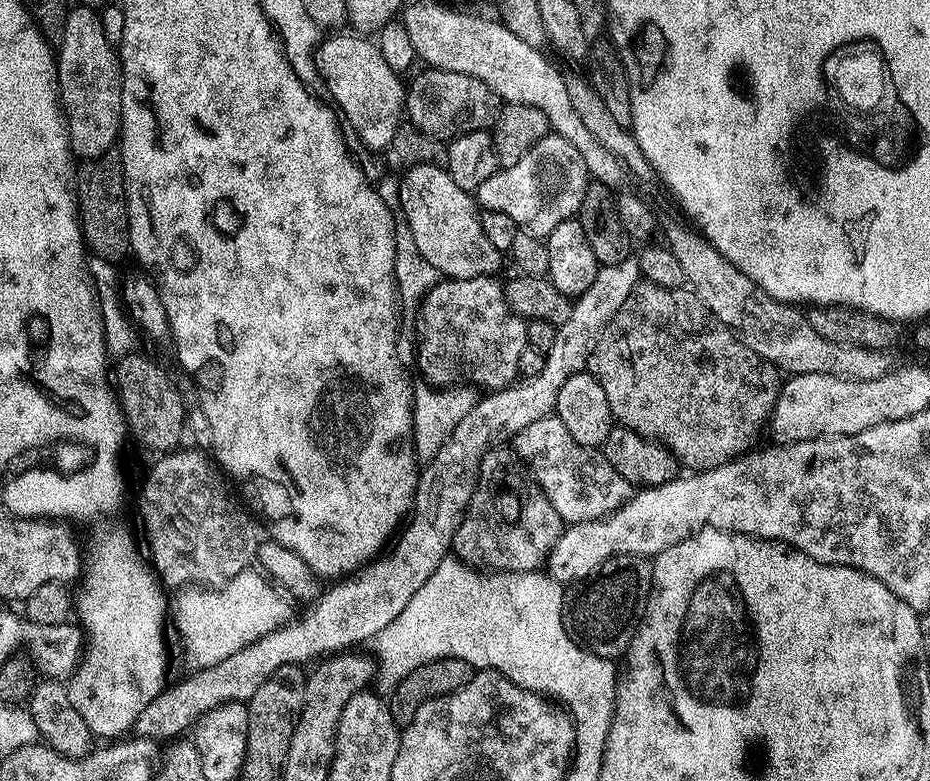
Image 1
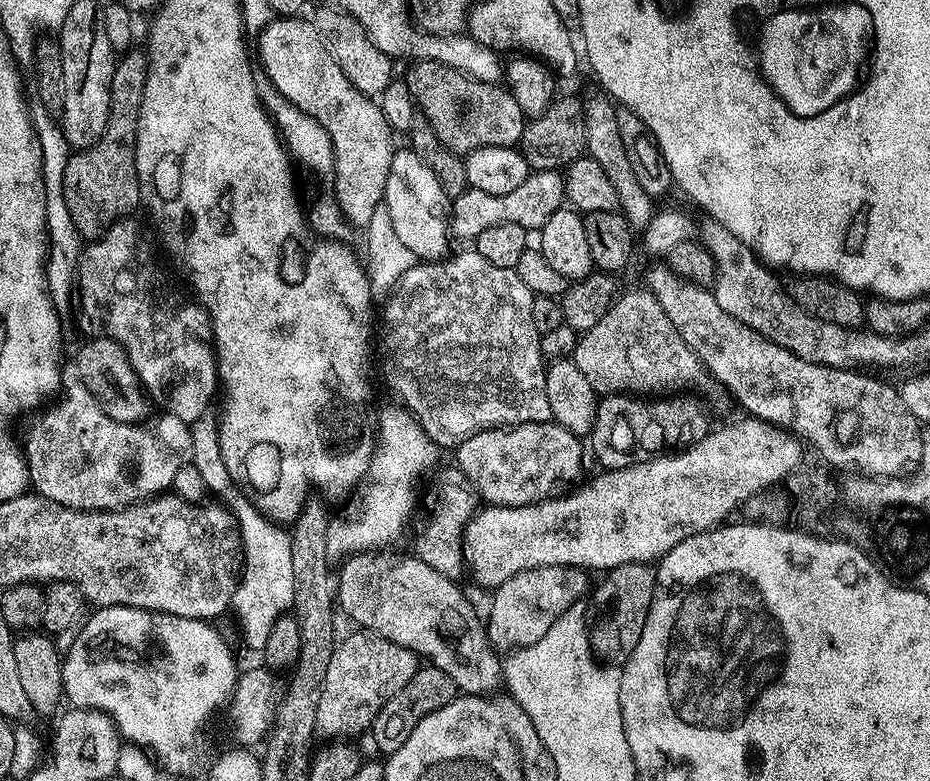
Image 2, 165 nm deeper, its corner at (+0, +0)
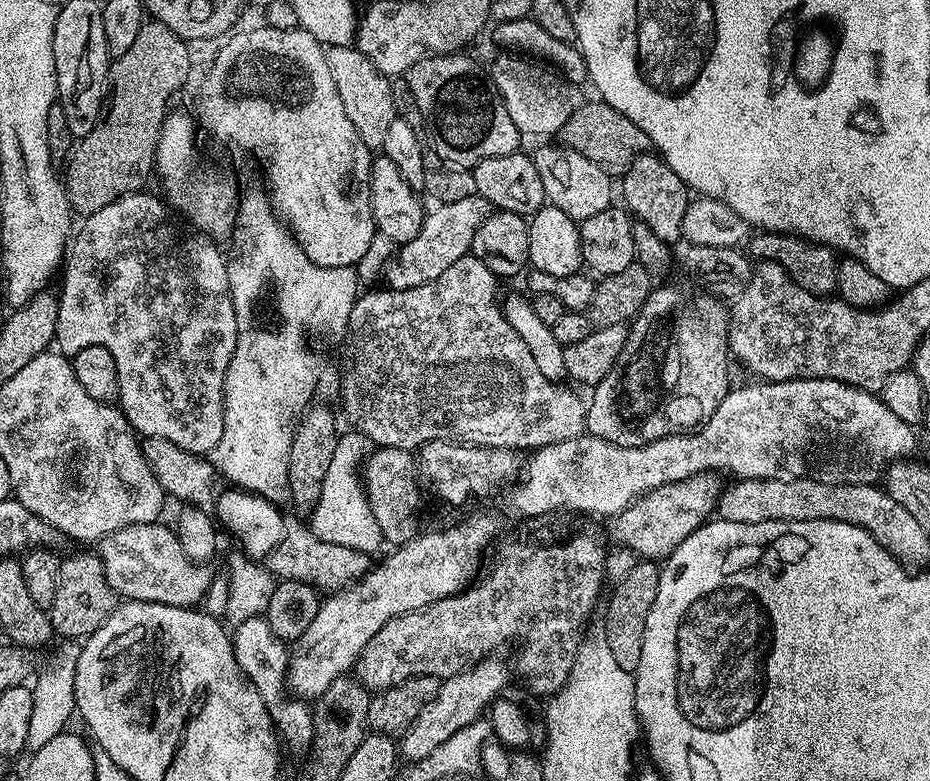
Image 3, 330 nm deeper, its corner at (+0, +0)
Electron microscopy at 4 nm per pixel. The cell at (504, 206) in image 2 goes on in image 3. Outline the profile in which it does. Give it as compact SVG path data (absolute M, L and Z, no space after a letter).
M478 195L462 198L459 202L436 204L433 209L425 215L418 234L410 238L410 242L399 245L398 251L384 267L382 280L388 283L385 285L389 289L404 290L434 282L438 274L443 274L448 267L454 266L454 262L471 253L474 230L478 230L478 226L482 226L484 219L494 211L486 198Z

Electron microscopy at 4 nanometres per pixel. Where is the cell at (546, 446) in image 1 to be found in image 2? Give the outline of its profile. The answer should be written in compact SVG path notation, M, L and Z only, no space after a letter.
M551 420L546 423L522 423L515 426L501 426L499 428L488 428L485 431L480 431L476 435L472 435L470 438L463 441L463 443L457 445L455 454L458 460L458 464L461 470L464 472L463 476L472 486L476 489L479 497L489 505L495 507L517 508L520 505L530 505L540 503L541 500L551 499L555 497L566 484L570 484L576 481L581 472L584 464L584 452L586 456L586 450L582 448L583 441L573 435L572 432L566 430L565 427Z

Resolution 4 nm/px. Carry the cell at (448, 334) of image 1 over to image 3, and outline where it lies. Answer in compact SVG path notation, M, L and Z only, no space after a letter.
M466 255L454 266L448 267L443 274L438 274L434 282L426 282L422 286L414 286L398 290L383 290L384 292L368 292L357 296L352 311L350 311L347 335L343 337L344 344L344 369L340 372L340 400L344 403L344 412L353 429L373 445L381 448L407 448L419 449L421 445L435 439L450 440L458 444L476 445L478 447L509 448L513 450L535 450L545 448L554 442L566 442L570 438L578 438L586 432L586 404L576 392L563 388L563 383L546 378L542 370L534 363L530 349L526 342L518 336L504 316L501 301L496 300L496 284L498 277L474 255Z

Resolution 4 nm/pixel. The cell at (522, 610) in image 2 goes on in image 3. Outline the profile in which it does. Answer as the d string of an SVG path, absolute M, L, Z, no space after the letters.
M485 658L443 681L438 694L420 711L418 718L414 718L407 732L403 733L398 744L399 755L403 759L405 756L408 762L424 760L435 748L442 746L450 734L458 734L458 730L477 723L489 711L489 705L500 695L500 691L510 684L508 672L510 676L509 665L507 668L506 665L499 664L496 658Z

